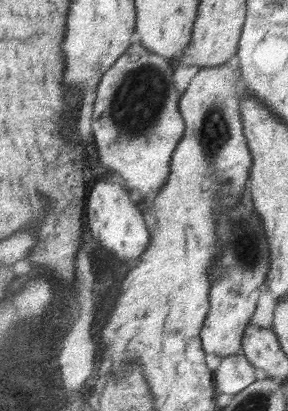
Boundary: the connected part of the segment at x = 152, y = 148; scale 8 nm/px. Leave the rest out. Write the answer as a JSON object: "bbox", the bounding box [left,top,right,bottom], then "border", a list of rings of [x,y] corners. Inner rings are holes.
{"bbox":[91,42,185,203],"border":[[[139,42],[135,43],[114,66],[103,73],[95,90],[91,121],[91,130],[95,138],[94,147],[97,148],[100,163],[123,180],[128,192],[139,192],[137,203],[165,186],[171,170],[173,152],[184,133],[185,124],[178,105],[182,95],[175,89],[172,80],[174,70],[169,64],[169,59],[147,50]]]}

